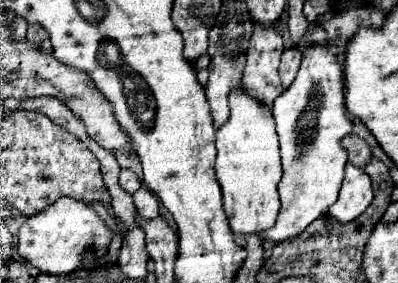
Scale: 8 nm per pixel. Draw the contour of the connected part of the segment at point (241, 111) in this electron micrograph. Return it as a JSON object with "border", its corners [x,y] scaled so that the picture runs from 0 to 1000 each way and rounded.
{"border":[[[598,300],[573,329],[578,413],[543,456],[543,633],[558,668],[563,746],[588,823],[653,823],[688,795],[704,710],[693,654],[709,625],[698,470],[678,378],[653,350],[623,336],[623,322]]]}

